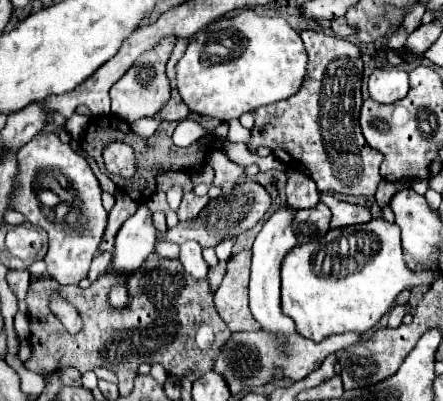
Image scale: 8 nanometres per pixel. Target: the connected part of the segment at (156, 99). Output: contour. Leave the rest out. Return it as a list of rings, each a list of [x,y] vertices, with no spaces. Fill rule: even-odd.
[[[165,37],[161,45],[155,45],[155,49],[149,49],[127,69],[127,73],[111,87],[111,113],[125,119],[125,121],[137,121],[141,117],[157,117],[157,111],[169,101],[169,79],[165,75],[165,63],[173,51],[175,37]]]

